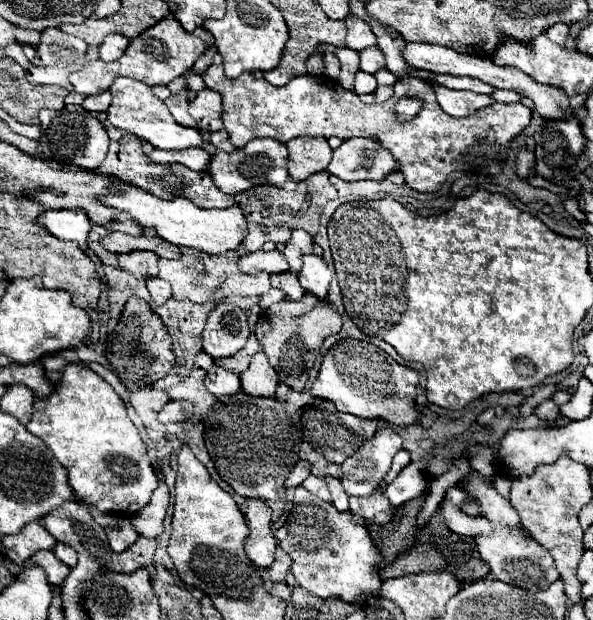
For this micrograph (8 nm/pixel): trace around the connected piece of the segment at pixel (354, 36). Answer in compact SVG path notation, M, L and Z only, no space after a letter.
M347 16L345 24L347 24L347 48L363 50L367 46L377 44L377 36L373 36L373 32L369 32L369 28L365 26L363 20L357 20L355 16Z

